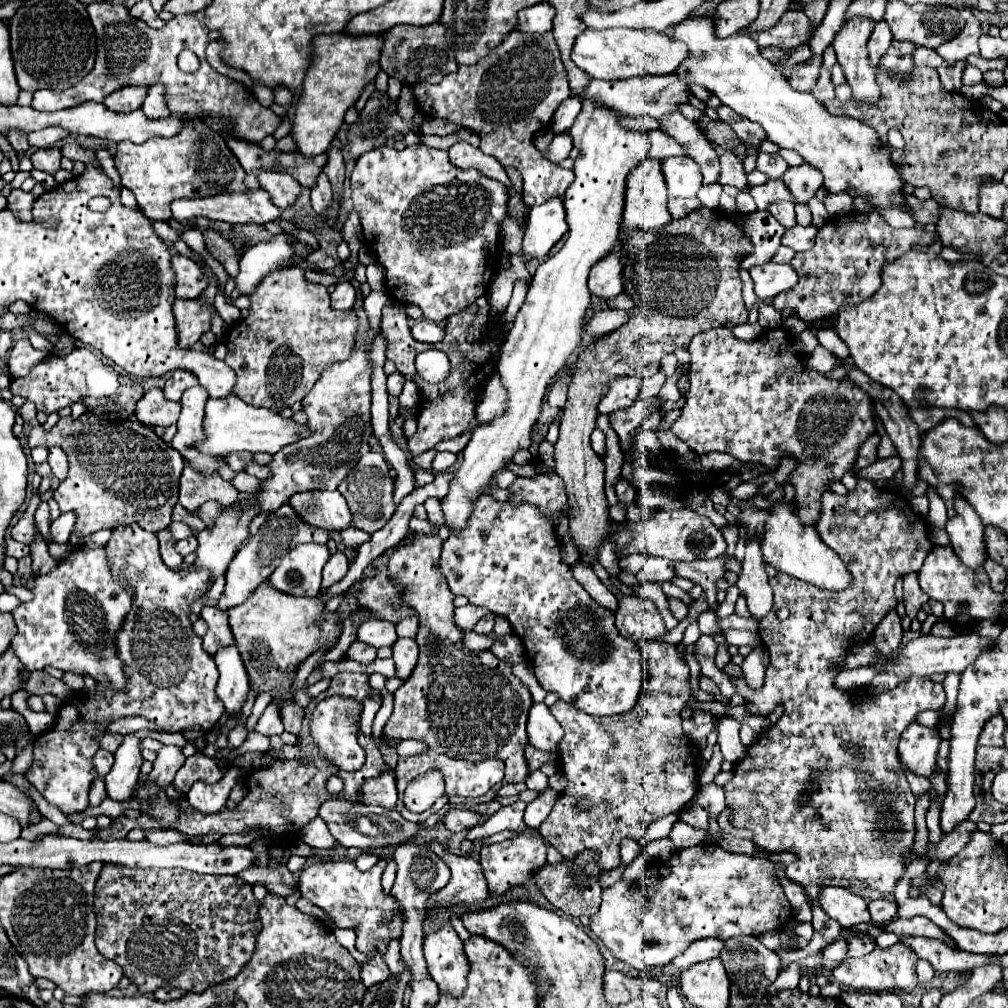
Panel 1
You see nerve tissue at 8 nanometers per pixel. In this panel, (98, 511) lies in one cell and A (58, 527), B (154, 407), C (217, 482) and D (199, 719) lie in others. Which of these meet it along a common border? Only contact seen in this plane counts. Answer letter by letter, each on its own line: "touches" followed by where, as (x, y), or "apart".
A: touches (76, 517)
B: touches (142, 422)
C: touches (179, 482)
D: touches (137, 524)

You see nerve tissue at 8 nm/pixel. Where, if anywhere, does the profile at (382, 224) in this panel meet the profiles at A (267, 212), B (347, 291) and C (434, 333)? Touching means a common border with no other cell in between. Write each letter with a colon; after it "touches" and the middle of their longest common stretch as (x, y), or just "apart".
A: apart
B: apart
C: touches (430, 319)

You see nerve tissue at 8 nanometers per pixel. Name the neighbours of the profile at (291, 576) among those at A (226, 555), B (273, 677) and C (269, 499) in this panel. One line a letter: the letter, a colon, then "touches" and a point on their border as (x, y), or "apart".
A: apart
B: touches (289, 593)
C: apart

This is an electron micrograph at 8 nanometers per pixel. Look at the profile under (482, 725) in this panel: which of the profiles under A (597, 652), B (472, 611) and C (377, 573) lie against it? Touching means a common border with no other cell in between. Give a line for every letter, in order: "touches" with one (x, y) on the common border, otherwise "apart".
A: touches (442, 574)
B: touches (454, 623)
C: touches (390, 580)

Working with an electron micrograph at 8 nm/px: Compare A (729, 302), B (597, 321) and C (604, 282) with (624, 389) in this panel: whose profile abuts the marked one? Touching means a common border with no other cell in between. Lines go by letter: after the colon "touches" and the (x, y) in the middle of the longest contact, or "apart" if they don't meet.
A: touches (613, 380)
B: apart
C: apart

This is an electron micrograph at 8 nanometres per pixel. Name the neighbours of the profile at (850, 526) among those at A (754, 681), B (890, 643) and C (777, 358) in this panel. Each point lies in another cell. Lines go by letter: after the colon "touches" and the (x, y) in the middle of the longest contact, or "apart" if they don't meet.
A: touches (764, 672)
B: touches (878, 622)
C: touches (819, 506)

